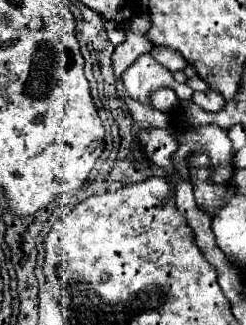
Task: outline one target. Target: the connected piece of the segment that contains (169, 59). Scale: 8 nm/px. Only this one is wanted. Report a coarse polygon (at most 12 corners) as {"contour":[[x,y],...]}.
{"contour":[[153,47],[151,55],[172,74],[184,70],[187,62],[180,53]]}

